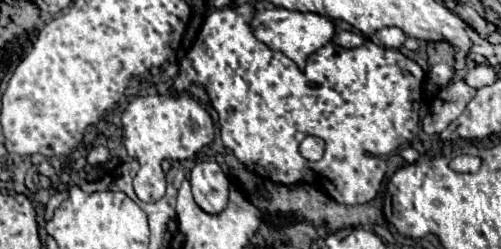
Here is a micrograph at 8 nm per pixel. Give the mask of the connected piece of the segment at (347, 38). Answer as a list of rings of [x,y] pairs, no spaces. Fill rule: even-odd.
[[[338,31],[332,41],[336,45],[340,45],[340,47],[360,47],[364,43],[364,37],[362,35],[356,35],[352,31]]]

